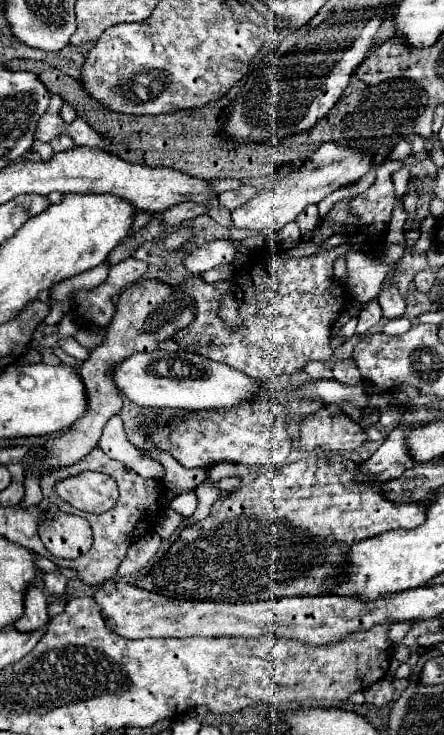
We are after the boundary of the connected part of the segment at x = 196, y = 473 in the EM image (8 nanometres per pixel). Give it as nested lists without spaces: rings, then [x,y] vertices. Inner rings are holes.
[[[142,448],[142,454],[148,456],[148,458],[158,460],[158,462],[162,462],[166,466],[168,482],[162,482],[162,484],[166,488],[174,490],[176,494],[182,494],[182,492],[188,492],[188,490],[196,490],[208,478],[208,470],[188,470],[188,468],[180,466],[168,452]]]

